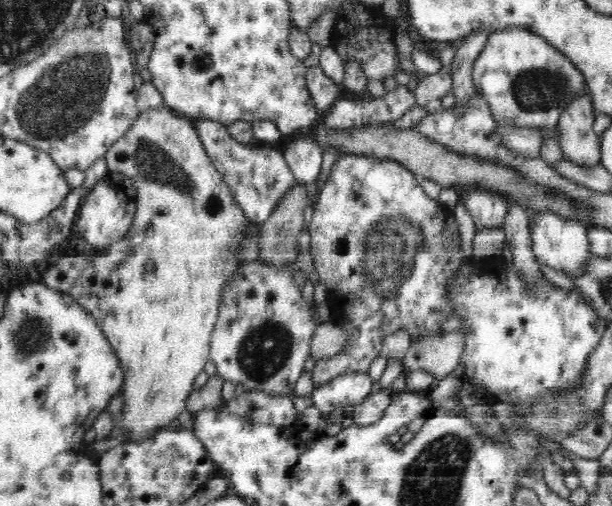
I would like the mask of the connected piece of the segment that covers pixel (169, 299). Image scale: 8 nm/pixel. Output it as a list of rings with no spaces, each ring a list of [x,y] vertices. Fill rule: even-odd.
[[[166,106],[163,109],[147,109],[139,113],[134,125],[121,139],[107,150],[107,168],[113,175],[123,176],[125,180],[137,186],[137,207],[134,215],[133,225],[126,237],[105,249],[101,256],[91,254],[84,255],[62,255],[52,264],[46,264],[40,269],[37,277],[44,282],[47,287],[70,295],[85,311],[89,312],[99,325],[103,335],[113,346],[119,358],[122,369],[126,371],[126,384],[122,385],[123,408],[119,415],[119,425],[126,437],[125,442],[135,442],[139,439],[147,439],[157,435],[161,427],[171,423],[180,413],[186,412],[187,396],[193,391],[195,379],[211,360],[210,337],[214,331],[218,320],[218,309],[222,305],[222,293],[225,287],[237,275],[239,268],[245,264],[237,256],[237,251],[242,248],[243,239],[247,237],[249,224],[251,221],[245,217],[244,211],[235,203],[234,193],[216,171],[211,159],[207,156],[206,149],[203,147],[199,134],[191,124],[191,120],[183,116],[176,115]]]

